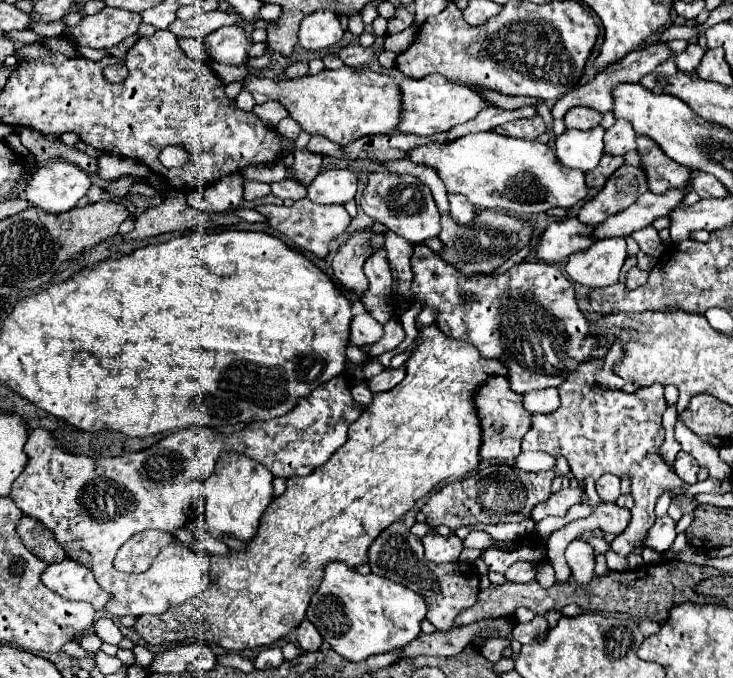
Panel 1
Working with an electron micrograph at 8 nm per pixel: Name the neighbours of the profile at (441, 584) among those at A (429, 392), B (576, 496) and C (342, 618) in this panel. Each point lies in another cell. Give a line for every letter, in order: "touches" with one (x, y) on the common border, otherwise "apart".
A: touches (376, 538)
B: apart
C: touches (407, 587)

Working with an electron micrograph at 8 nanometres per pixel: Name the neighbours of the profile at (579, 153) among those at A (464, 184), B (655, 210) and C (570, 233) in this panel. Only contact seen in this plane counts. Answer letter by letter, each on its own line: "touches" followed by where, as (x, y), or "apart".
A: touches (564, 165)
B: apart
C: apart

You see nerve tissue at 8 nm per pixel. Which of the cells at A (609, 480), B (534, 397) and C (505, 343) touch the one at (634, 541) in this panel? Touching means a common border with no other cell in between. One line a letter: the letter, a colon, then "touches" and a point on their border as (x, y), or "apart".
A: touches (609, 472)
B: touches (553, 410)
C: touches (570, 372)

